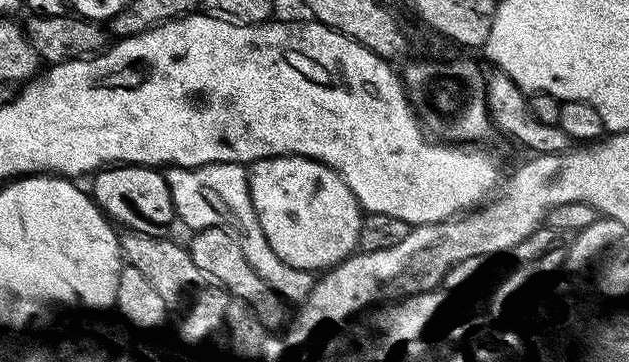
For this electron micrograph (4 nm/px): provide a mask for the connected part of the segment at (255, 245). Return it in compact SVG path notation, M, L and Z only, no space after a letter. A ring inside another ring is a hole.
M216 162L206 166L169 166L164 176L173 203L194 202L193 210L197 213L198 223L222 226L228 234L235 236L243 256L247 258L247 264L285 303L304 302L315 281L314 271L291 268L291 264L279 260L279 256L275 256L275 248L267 244L267 236L263 236L263 228L249 199L249 177L244 165Z

